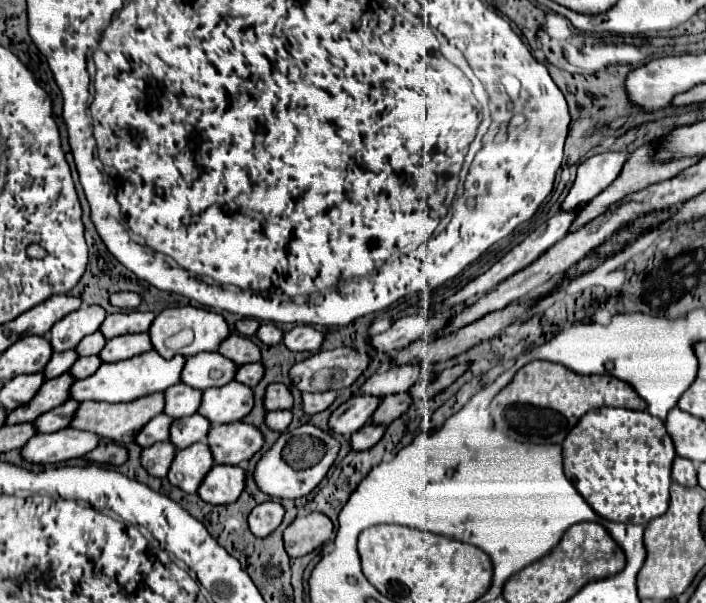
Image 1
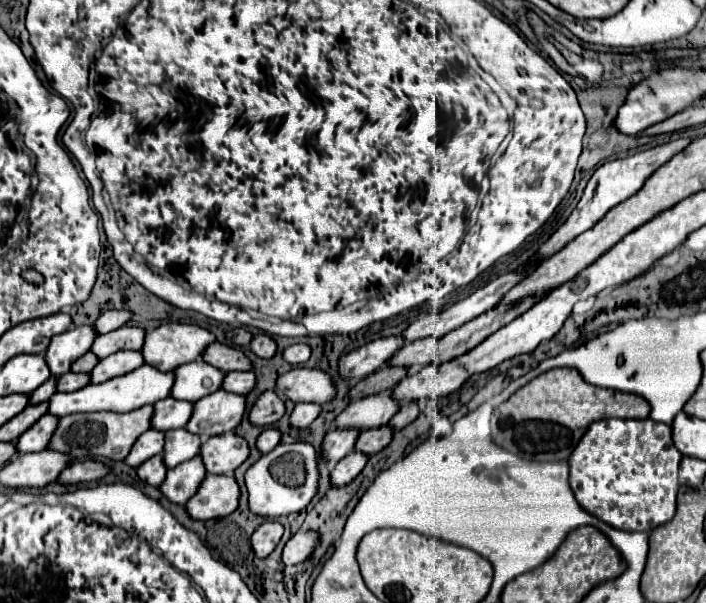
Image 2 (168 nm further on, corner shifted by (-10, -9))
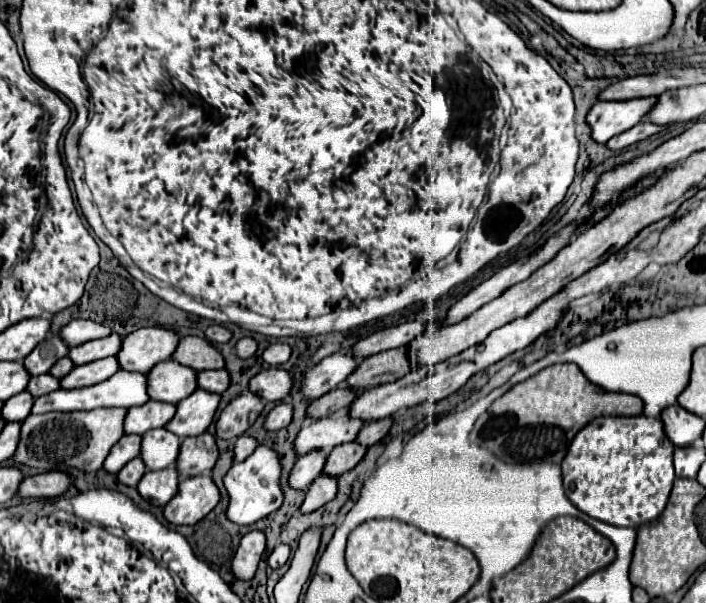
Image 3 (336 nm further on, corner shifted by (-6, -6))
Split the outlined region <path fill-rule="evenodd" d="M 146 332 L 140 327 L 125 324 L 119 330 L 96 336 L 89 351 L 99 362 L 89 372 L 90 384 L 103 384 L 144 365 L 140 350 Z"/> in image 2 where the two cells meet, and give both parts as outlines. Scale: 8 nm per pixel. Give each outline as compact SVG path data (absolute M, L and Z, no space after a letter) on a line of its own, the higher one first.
M125 324L119 330L96 336L89 351L97 359L109 357L109 355L114 355L118 351L140 351L146 332L140 327Z
M118 351L114 355L99 359L94 369L89 372L90 384L103 384L114 377L131 373L141 365L144 365L144 359L140 351Z

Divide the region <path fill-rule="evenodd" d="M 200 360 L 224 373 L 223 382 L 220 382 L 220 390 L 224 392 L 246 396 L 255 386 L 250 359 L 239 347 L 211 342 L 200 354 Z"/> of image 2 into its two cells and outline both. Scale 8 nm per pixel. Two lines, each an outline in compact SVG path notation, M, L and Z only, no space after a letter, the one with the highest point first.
M211 342L200 354L200 360L208 365L213 365L224 374L252 370L250 359L240 351L239 347L234 347L231 344Z
M233 371L224 374L223 382L220 382L220 390L236 395L248 395L256 382L255 373L250 371Z

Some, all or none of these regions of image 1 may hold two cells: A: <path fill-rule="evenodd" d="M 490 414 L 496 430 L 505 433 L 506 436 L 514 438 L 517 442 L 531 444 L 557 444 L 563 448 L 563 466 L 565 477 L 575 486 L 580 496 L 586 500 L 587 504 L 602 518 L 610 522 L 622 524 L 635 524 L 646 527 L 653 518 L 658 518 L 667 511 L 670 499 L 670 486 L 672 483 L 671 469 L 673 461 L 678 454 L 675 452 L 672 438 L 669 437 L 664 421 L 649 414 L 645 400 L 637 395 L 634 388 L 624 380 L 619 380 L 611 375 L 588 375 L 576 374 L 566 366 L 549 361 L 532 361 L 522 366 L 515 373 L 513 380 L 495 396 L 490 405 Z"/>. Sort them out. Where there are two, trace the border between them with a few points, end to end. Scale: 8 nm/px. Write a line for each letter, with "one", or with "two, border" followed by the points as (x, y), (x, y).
A: two, border (647, 411), (610, 406), (592, 409), (568, 431), (561, 442), (562, 444)

